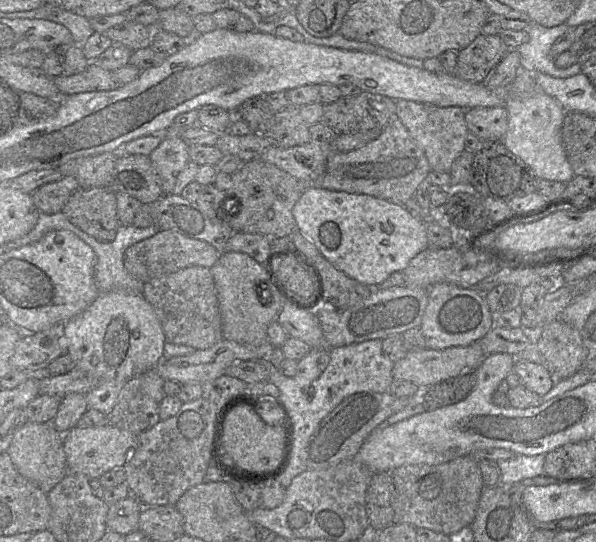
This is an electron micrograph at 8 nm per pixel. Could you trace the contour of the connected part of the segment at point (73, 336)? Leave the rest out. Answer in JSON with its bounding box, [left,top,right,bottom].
[65,290,165,415]

